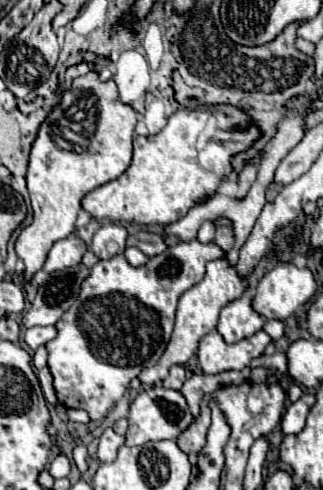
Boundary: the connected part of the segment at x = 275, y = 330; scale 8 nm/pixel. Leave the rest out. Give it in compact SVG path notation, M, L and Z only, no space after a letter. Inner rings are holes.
M266 321L264 331L266 331L274 341L278 341L278 339L284 335L284 323L282 323L282 321Z

